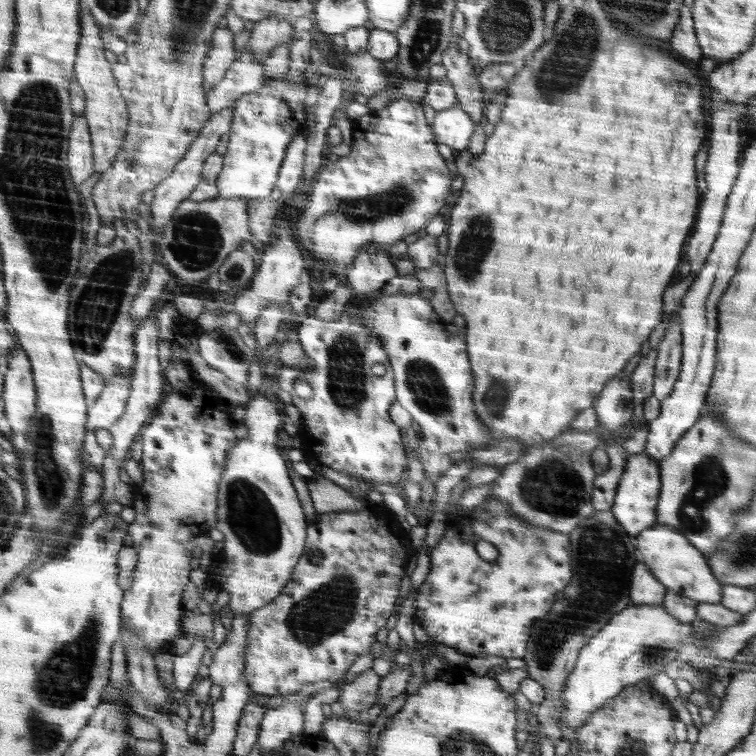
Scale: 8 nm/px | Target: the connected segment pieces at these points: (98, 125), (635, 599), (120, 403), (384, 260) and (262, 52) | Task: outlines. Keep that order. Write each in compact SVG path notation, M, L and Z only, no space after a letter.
M86 5L82 8L82 12L84 33L75 75L76 80L84 88L87 95L87 117L95 146L95 172L103 175L114 168L116 160L123 152L128 128L130 128L131 114L127 99L123 96L123 88L119 86L116 79L113 64L106 58L107 48L103 40L103 29L100 28L97 19Z
M638 562L633 569L631 587L628 593L631 595L632 606L640 604L660 605L667 594L667 587L652 575L646 566Z
M120 377L108 380L106 388L98 402L91 406L88 414L88 430L111 429L126 414L130 401L133 377Z
M364 245L348 268L348 284L356 294L381 290L398 270L389 251L378 245Z
M266 18L250 24L252 35L248 40L247 49L259 60L266 60L270 51L283 43L291 43L295 28L286 19Z

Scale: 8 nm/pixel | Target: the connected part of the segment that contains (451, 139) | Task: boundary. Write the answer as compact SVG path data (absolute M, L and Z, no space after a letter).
M456 104L452 108L436 111L433 120L434 133L442 144L458 152L468 148L476 122L472 121L467 111Z

